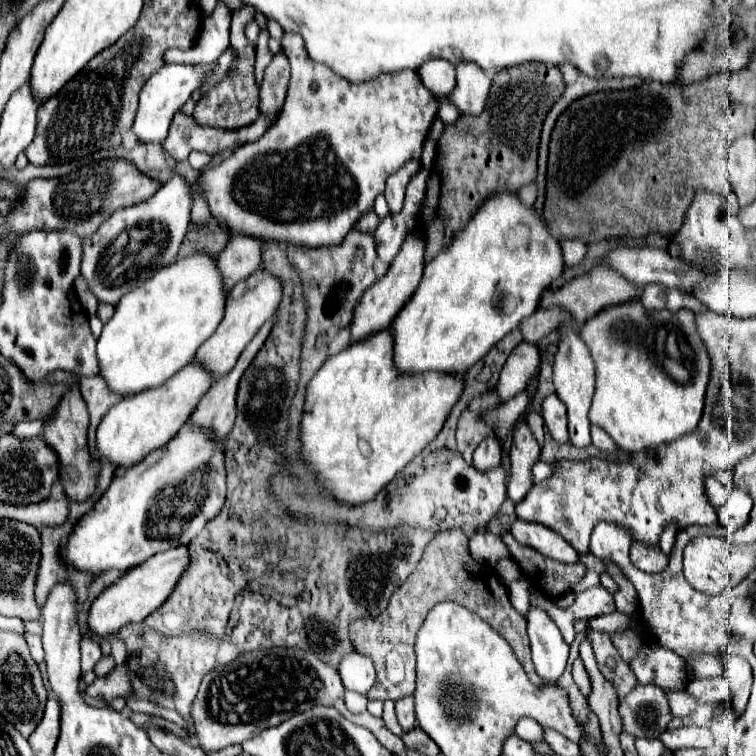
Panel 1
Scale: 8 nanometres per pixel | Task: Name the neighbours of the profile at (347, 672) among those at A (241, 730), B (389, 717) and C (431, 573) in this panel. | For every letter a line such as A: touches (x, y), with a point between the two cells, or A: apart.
A: touches (341, 679)
B: apart
C: touches (373, 665)

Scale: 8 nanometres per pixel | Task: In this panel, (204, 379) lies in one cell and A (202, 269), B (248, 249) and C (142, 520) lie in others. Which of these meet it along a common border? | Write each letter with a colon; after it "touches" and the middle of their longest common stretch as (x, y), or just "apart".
A: touches (158, 385)
B: apart
C: touches (154, 449)

